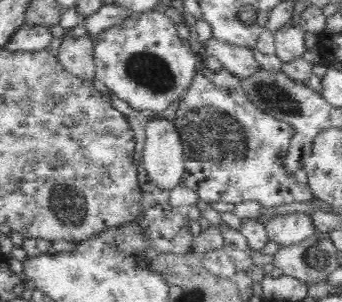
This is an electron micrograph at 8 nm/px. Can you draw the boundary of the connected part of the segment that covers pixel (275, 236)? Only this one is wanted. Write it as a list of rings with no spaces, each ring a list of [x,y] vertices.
[[[305,213],[277,214],[263,223],[268,237],[281,247],[300,244],[316,230],[311,216]]]

